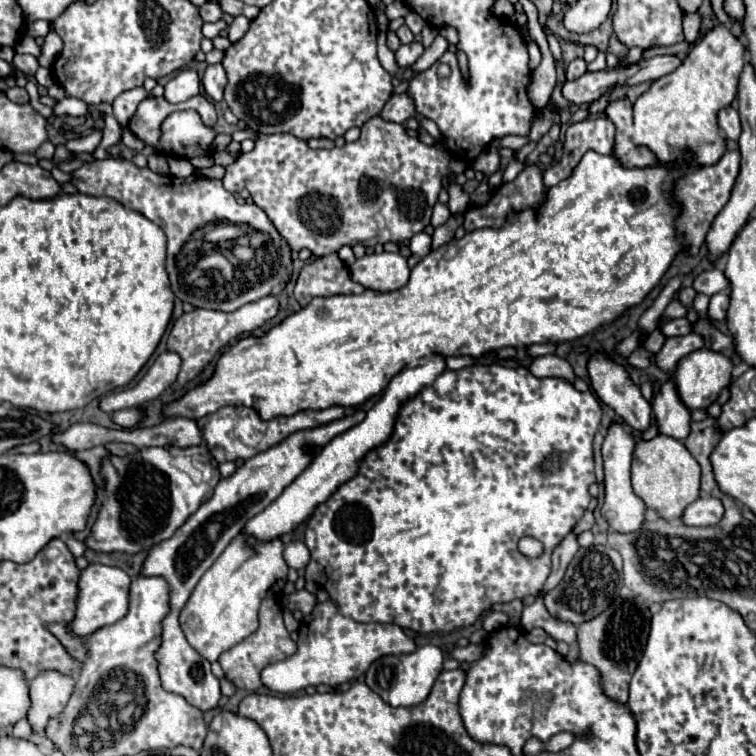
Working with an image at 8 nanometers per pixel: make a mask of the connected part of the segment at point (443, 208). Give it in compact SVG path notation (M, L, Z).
M437 202L437 204L433 206L431 224L433 224L433 226L441 226L441 224L445 224L445 222L447 222L447 218L449 218L449 216L451 216L451 212L449 212L447 204L441 204L441 202Z

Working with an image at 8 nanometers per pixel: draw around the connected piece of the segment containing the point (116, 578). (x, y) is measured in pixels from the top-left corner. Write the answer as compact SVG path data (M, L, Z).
M89 564L85 570L81 570L77 612L75 620L71 622L73 632L79 636L87 636L107 624L115 624L115 620L121 620L129 608L129 588L131 588L131 578L121 568Z

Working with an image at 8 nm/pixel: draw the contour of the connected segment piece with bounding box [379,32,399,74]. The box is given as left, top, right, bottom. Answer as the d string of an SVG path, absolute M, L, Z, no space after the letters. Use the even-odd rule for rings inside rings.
M385 32L379 34L379 60L381 60L381 66L389 72L389 74L397 74L399 66L395 62L395 54L387 48L385 44Z

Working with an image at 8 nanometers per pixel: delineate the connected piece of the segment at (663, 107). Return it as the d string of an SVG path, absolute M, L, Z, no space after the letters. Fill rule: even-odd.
M717 24L711 28L703 40L693 44L689 54L681 60L681 66L677 66L671 74L655 80L647 92L643 92L633 106L633 118L635 118L635 134L633 144L643 144L651 152L655 152L657 160L661 164L673 162L679 154L685 150L693 152L693 164L699 166L711 166L723 156L725 152L725 140L719 136L717 126L717 112L731 104L731 100L737 96L737 82L739 74L745 64L745 46L743 42L731 34L731 30L723 24Z

